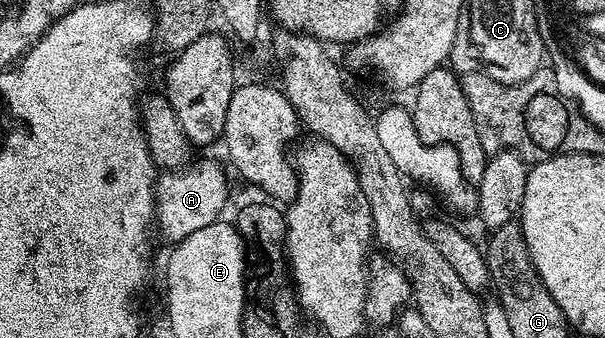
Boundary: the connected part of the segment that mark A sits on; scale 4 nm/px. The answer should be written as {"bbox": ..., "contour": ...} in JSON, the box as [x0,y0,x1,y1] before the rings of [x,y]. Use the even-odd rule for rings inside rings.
{"bbox":[156,162,228,244],"contour":[[[200,162],[189,165],[187,168],[172,168],[161,173],[156,180],[156,226],[158,234],[168,241],[168,244],[181,242],[186,236],[190,236],[210,224],[221,221],[224,205],[228,202],[228,178],[224,170],[216,162]]]}

